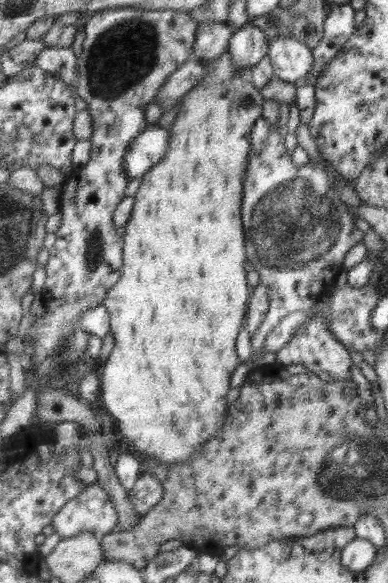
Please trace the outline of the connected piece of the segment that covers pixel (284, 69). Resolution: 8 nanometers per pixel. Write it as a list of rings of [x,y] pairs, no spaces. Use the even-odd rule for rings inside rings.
[[[274,38],[267,51],[274,76],[283,82],[298,84],[309,74],[313,64],[312,49],[296,38]]]

